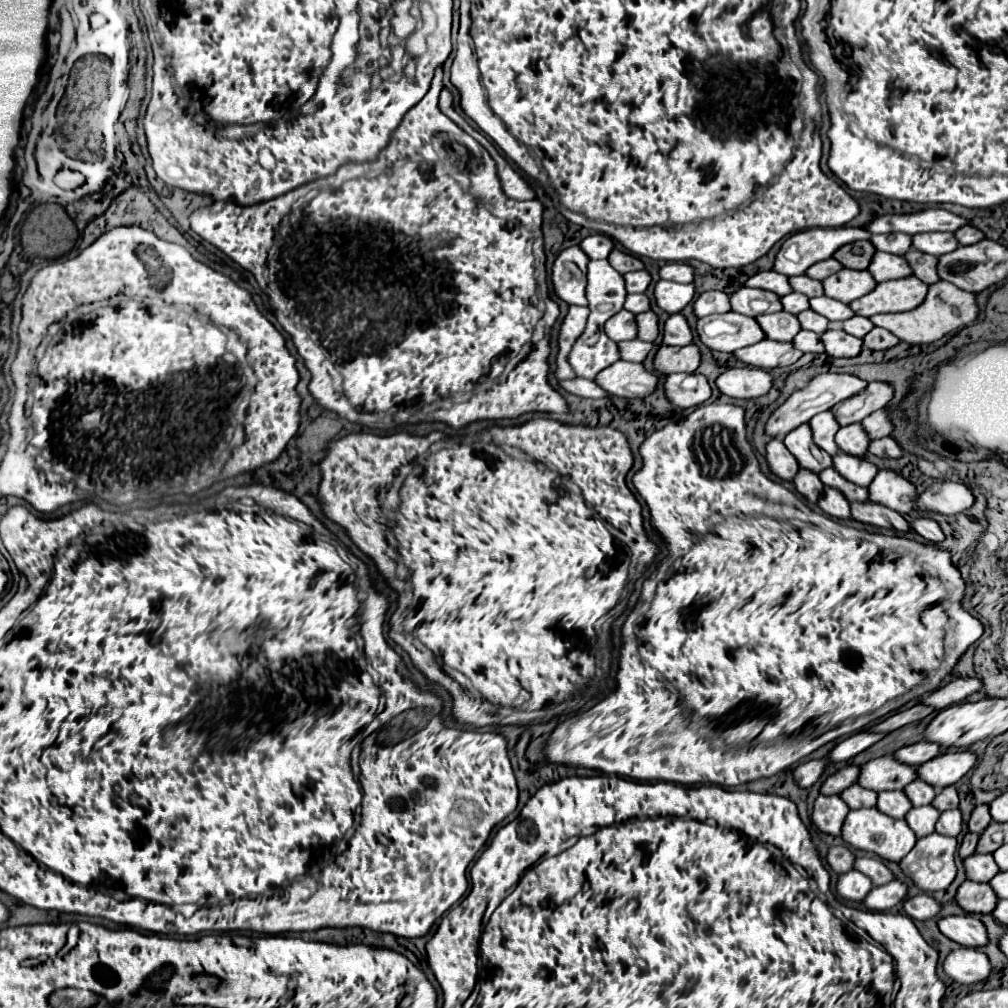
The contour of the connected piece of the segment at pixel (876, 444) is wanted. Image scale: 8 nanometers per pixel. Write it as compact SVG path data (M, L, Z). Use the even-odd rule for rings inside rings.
M888 436L870 442L868 452L872 456L878 456L878 458L898 458L898 456L902 456L902 450L898 448L898 444L892 438L888 438Z

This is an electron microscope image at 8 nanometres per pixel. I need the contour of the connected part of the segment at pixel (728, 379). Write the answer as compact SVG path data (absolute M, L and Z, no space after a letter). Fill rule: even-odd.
M730 368L714 384L730 398L758 398L772 388L772 376L762 368Z

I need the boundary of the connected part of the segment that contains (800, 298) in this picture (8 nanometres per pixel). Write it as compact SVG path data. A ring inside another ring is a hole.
M790 292L786 296L780 296L780 302L782 302L782 308L800 308L800 310L786 310L790 314L798 314L798 312L810 308L808 298L804 294L800 294L800 292Z

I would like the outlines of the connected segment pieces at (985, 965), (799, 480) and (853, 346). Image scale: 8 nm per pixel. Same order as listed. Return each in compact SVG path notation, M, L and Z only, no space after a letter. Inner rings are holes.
M958 948L946 956L944 970L950 978L954 978L960 984L974 984L986 980L992 966L986 954L974 948Z
M798 470L796 478L794 478L794 490L810 504L816 504L820 492L822 492L822 482L816 474L810 474L808 470Z
M826 330L822 336L826 354L832 358L852 358L860 354L862 340L846 334L844 330Z

